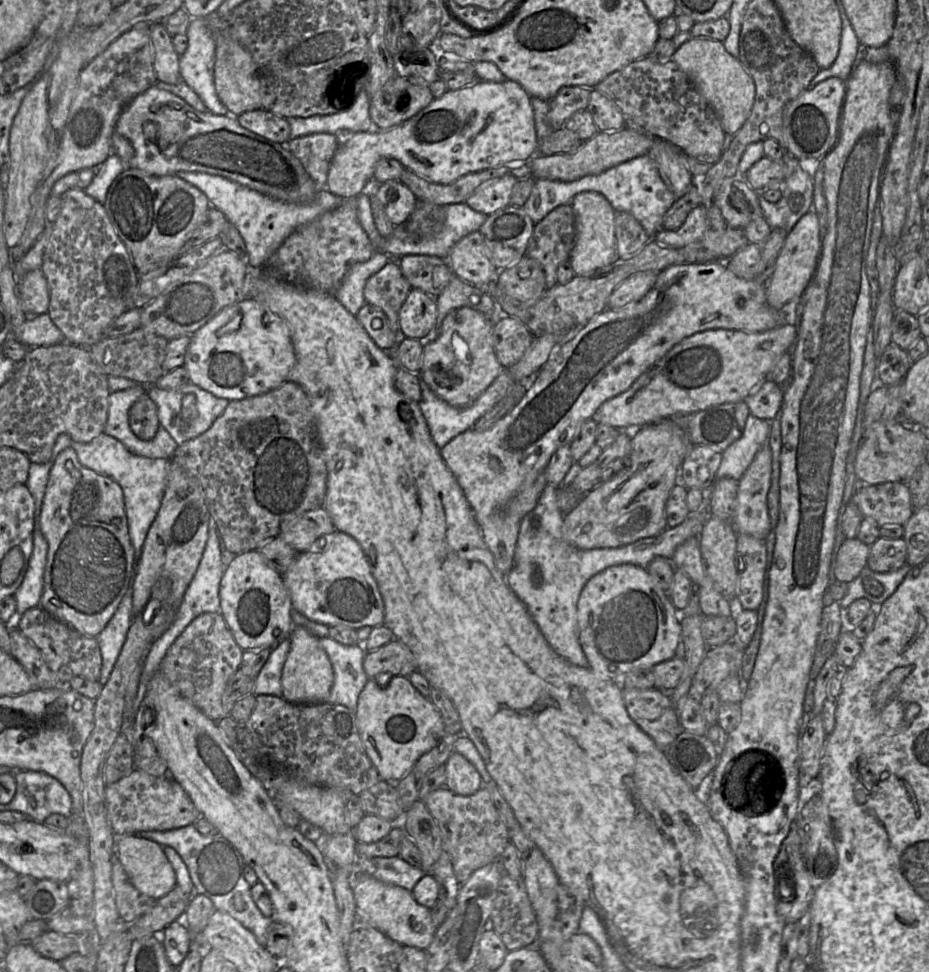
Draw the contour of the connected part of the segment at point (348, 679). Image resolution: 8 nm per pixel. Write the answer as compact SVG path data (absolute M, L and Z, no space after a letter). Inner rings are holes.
M329 636L319 638L334 673L334 681L326 702L356 710L358 697L368 677L363 669L366 650L363 644L344 645Z

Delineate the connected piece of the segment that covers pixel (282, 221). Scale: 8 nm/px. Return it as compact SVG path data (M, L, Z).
M187 171L174 175L201 190L210 201L211 207L223 212L228 221L237 228L248 251L248 266L252 269L262 269L294 231L334 210L346 200L330 193L328 189L322 189L308 203L283 202L220 175Z

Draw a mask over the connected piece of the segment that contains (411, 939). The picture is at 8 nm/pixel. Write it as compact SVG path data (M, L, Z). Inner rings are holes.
M359 875L353 888L353 896L356 908L391 940L421 950L426 950L431 944L437 927L432 921L430 909L418 904L411 891L381 882L370 875Z

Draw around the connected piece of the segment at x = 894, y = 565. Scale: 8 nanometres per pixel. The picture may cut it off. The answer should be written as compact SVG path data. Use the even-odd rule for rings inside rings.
M879 537L871 546L867 566L874 572L895 571L906 563L907 546L901 538Z

